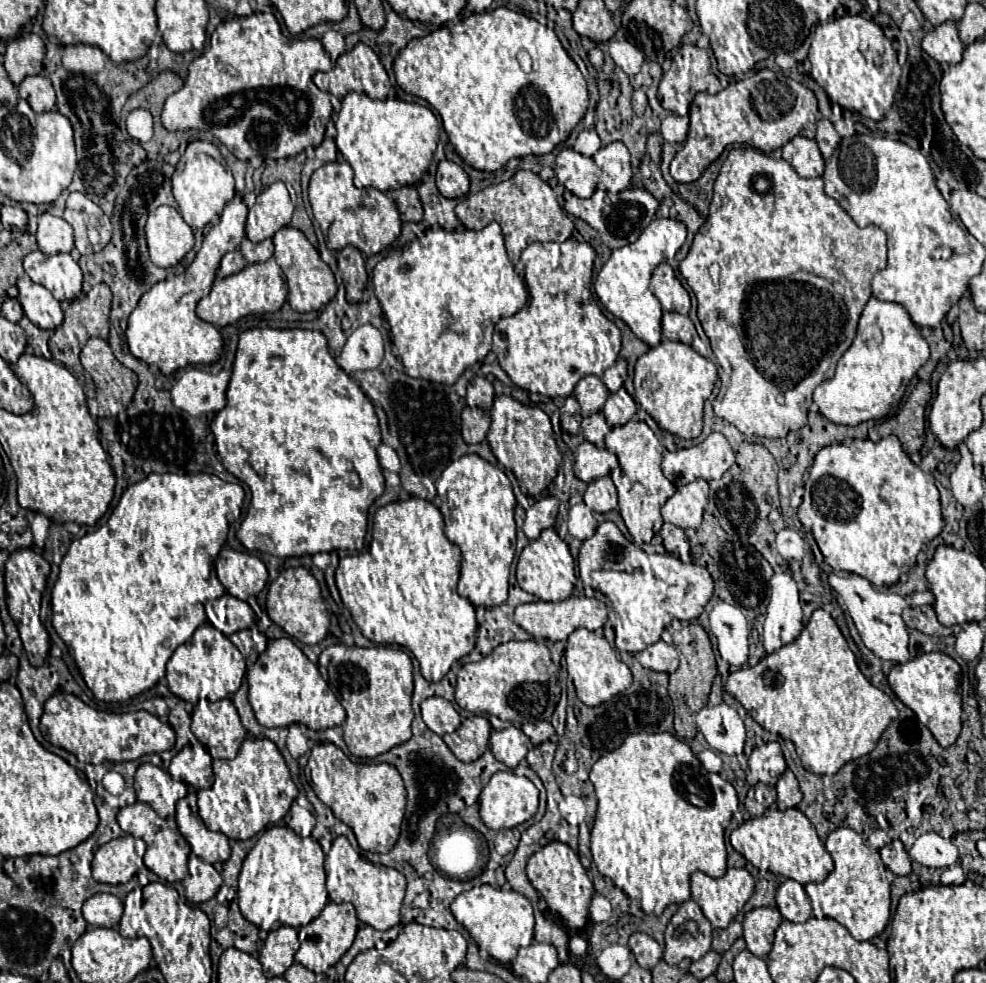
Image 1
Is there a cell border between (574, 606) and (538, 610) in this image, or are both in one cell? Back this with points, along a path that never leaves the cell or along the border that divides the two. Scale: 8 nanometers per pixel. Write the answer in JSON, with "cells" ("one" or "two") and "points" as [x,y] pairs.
{"cells":"one","points":[[556,616]]}

